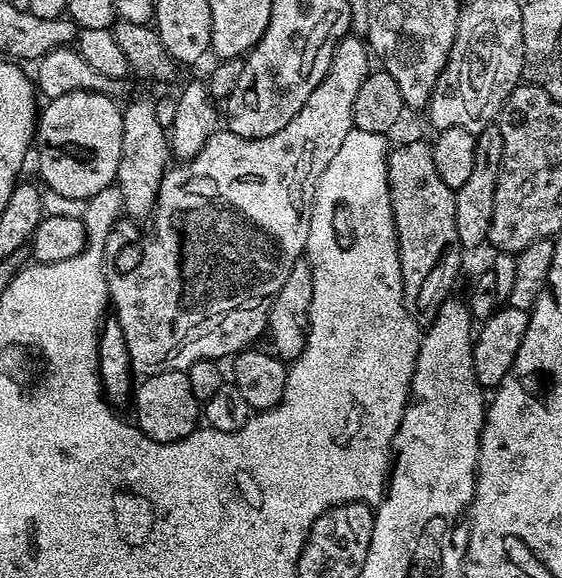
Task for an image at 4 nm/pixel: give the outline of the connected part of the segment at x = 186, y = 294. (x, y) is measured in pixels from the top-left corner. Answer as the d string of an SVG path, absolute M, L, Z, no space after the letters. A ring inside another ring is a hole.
M349 35L342 38L334 51L332 62L322 79L322 83L318 83L314 95L310 95L310 99L306 99L306 103L302 103L302 111L298 111L298 115L294 115L294 119L290 119L290 123L286 123L286 127L282 127L282 131L278 131L274 135L266 135L262 139L246 139L227 131L212 133L210 139L206 139L202 151L198 151L198 155L194 155L189 161L180 161L173 164L168 172L164 174L158 191L156 208L152 210L150 218L152 230L149 233L136 237L137 222L132 219L123 219L124 221L118 222L116 226L113 224L107 230L107 232L109 231L108 238L102 241L102 248L108 278L108 296L114 313L116 309L114 317L122 327L126 347L130 347L132 372L137 378L150 377L150 371L138 370L148 369L148 367L142 367L142 365L150 365L150 363L156 363L158 359L162 359L168 353L168 349L178 343L178 337L181 337L190 325L196 323L196 333L202 333L202 321L204 319L214 319L214 317L222 319L224 311L238 311L238 303L242 303L250 297L254 299L258 295L266 295L266 293L270 295L270 291L277 292L282 288L282 283L286 283L286 278L290 276L290 270L294 267L294 263L301 261L308 248L308 232L310 231L308 215L312 192L316 190L316 184L322 175L322 171L326 171L330 159L334 159L338 147L342 147L346 135L353 129L352 108L358 96L359 88L362 87L363 81L367 79L370 72L368 61L370 62L370 50L359 36ZM168 325L173 329L172 333L175 335L168 335Z

